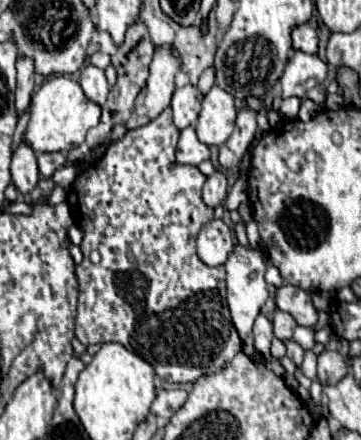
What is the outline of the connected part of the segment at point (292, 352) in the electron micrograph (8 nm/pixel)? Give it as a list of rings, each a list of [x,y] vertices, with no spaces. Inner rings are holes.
[[[285,340],[285,344],[287,344],[287,356],[289,356],[297,366],[301,366],[305,350],[303,350],[297,342],[293,342],[293,340]]]

